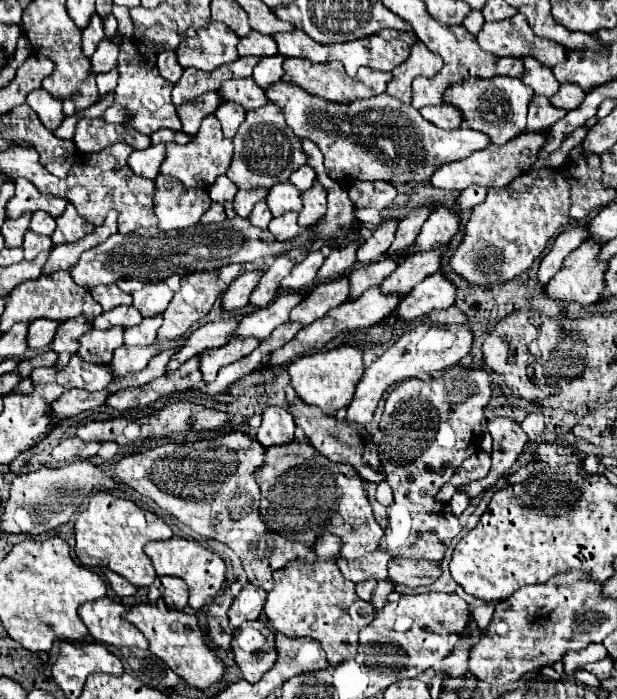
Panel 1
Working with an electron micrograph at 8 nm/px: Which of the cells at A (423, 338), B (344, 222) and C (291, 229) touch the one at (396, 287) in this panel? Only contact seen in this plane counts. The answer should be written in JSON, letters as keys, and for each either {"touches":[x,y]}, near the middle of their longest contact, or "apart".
{"A":"apart","B":"apart","C":"apart"}

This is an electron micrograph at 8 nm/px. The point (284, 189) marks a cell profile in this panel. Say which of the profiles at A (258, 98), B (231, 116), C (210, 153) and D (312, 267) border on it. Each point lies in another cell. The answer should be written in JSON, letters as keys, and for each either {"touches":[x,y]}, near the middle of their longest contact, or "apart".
{"A":"apart","B":"apart","C":"apart","D":"apart"}

